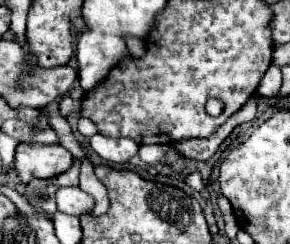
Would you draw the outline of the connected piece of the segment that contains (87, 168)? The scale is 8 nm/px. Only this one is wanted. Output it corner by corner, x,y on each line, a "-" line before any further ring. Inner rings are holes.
79,158
79,164
81,164
81,174
79,174
79,188
89,192
93,198
95,198
95,208
91,214
95,216
101,216
107,212
109,208
109,200
107,200
107,190
105,186
97,180
97,176
93,174
93,164
87,160
87,158

